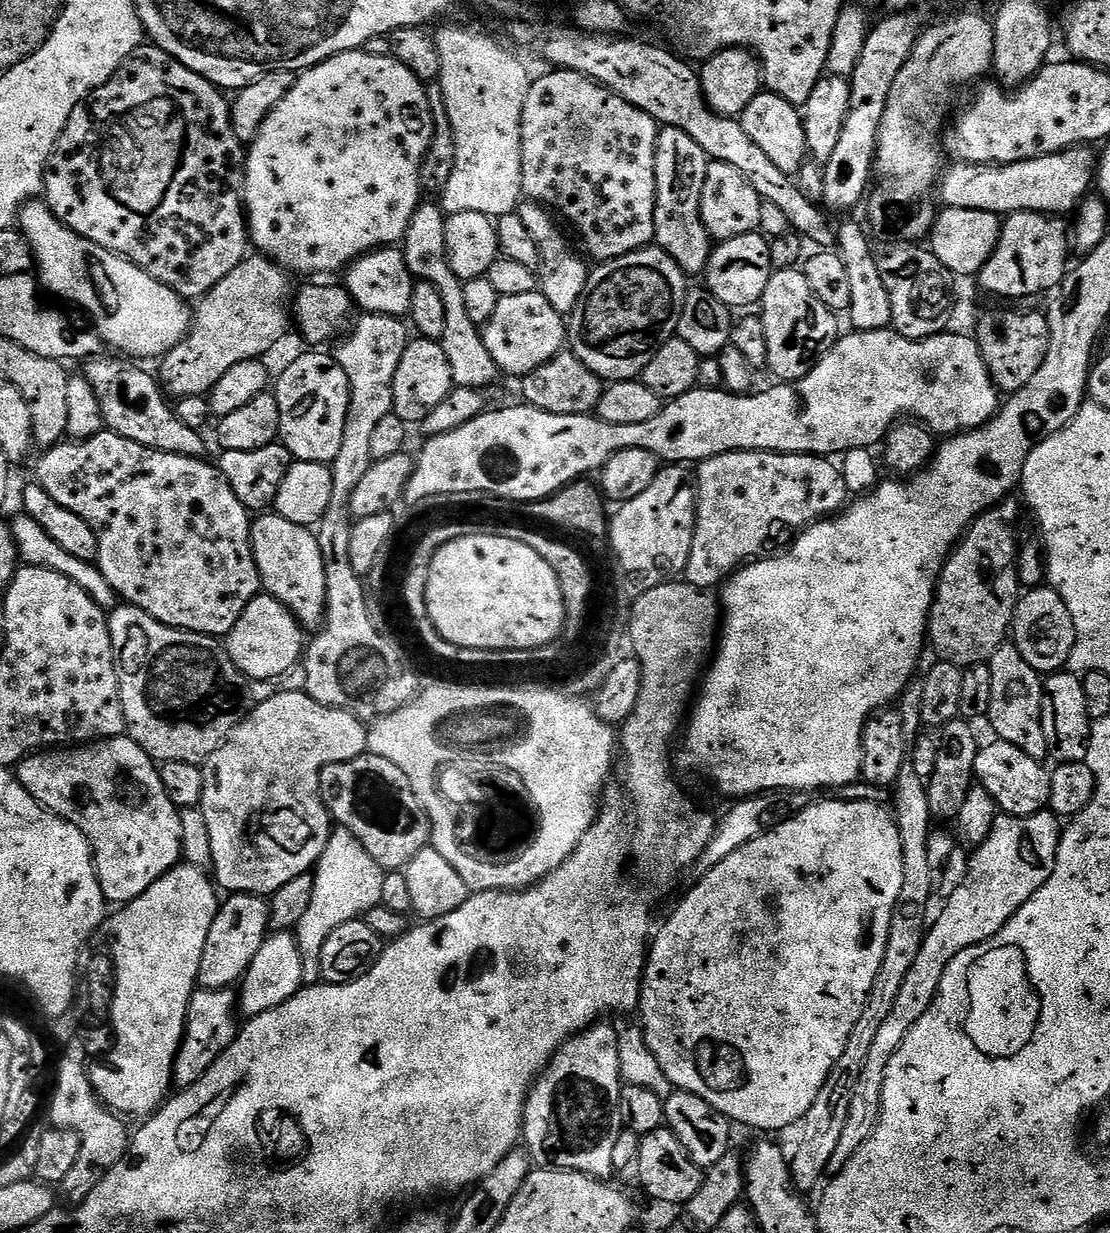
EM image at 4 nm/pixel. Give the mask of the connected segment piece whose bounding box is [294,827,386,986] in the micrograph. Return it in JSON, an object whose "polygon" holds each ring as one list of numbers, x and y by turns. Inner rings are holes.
{"polygon":[[337,827,329,835,320,860,314,869,312,897,299,924,294,929,300,957,304,960,304,984,311,986,321,979,320,954,326,938,351,920,364,918,369,911,380,904,382,882,386,875,369,852,358,842,353,832]]}

